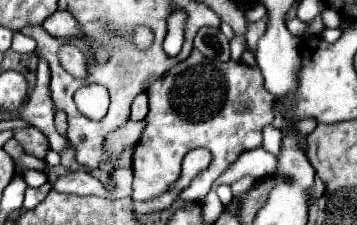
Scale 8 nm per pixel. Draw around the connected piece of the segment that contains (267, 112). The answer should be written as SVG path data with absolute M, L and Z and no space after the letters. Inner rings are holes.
M192 49L190 57L180 61L176 67L168 69L160 79L152 81L146 89L150 111L146 115L146 127L142 137L134 149L132 169L134 169L134 185L132 199L134 201L152 201L164 195L170 185L180 177L180 165L188 151L204 147L212 153L214 179L220 177L244 151L256 149L262 145L262 129L274 119L274 97L264 87L264 79L258 67L250 67L240 61L212 61L206 59L200 51Z

